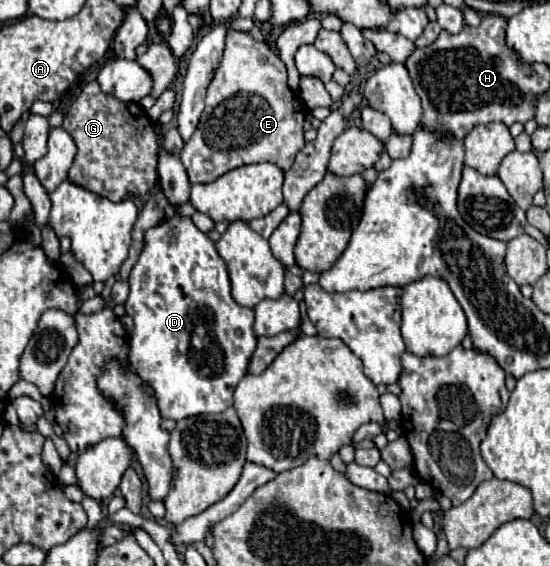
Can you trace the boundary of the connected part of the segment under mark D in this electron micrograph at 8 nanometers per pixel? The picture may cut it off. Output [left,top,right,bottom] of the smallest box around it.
[124,215,256,421]

